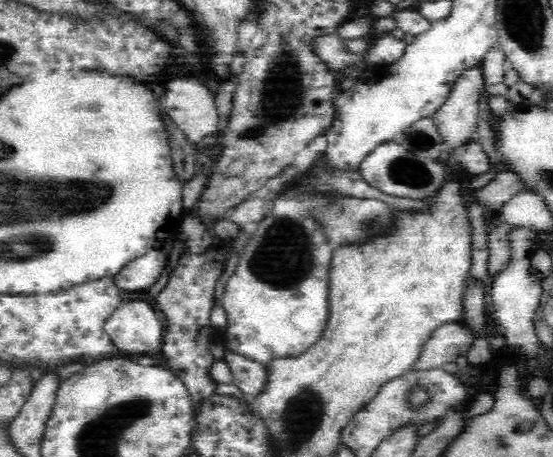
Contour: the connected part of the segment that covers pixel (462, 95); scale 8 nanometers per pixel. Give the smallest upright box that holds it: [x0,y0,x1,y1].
[433,62,487,148]

